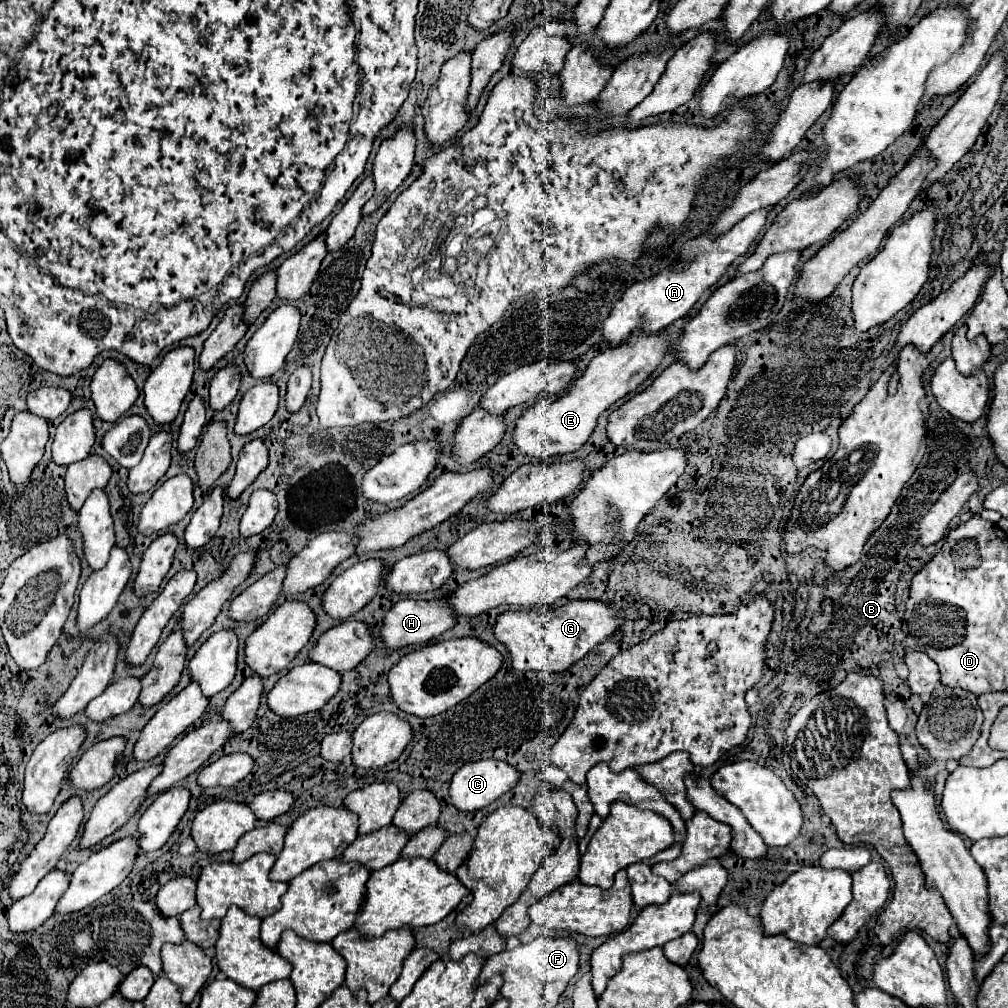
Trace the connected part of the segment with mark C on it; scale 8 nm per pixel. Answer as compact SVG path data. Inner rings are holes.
M482 759L460 767L450 781L452 803L460 811L476 811L500 795L510 791L518 783L520 773L498 759Z

